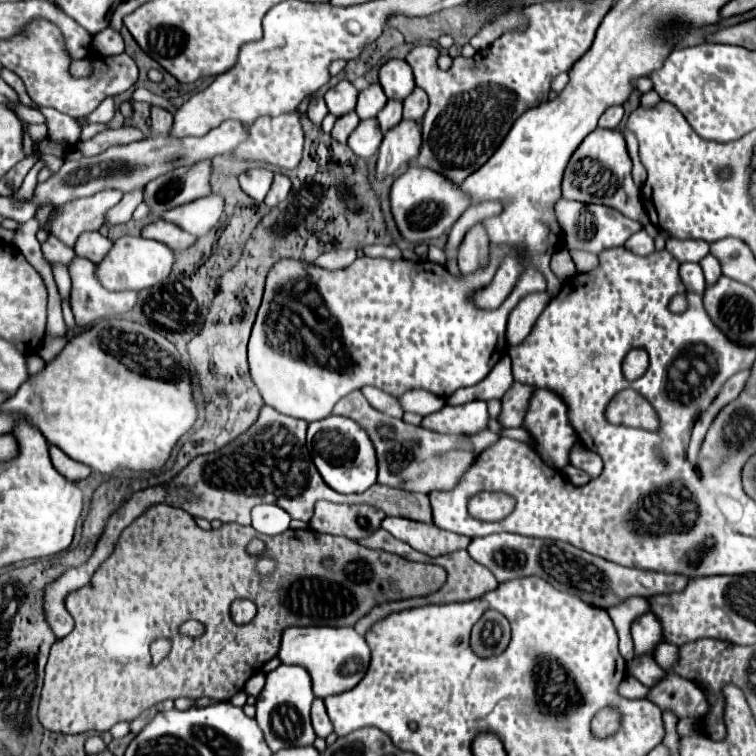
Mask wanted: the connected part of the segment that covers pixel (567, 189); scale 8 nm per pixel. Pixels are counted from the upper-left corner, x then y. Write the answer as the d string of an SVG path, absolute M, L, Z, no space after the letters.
M598 127L582 141L580 149L576 149L576 153L572 155L572 161L568 163L562 181L562 197L582 203L602 203L638 221L640 213L644 213L644 207L640 199L640 189L634 185L630 171L632 159L628 155L622 133Z

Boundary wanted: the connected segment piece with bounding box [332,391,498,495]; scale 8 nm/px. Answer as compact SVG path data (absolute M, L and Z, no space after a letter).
M352 391L340 399L332 413L350 417L368 431L378 455L378 483L412 493L430 495L432 491L448 491L456 487L476 457L498 441L498 435L492 431L482 431L476 437L430 433L372 409L360 391Z

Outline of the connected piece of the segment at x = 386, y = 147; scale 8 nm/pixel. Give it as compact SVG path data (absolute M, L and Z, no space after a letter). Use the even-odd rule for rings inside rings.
M400 121L398 127L384 133L384 141L380 145L378 163L376 163L376 179L386 179L394 175L400 167L414 161L420 151L420 127L414 121Z

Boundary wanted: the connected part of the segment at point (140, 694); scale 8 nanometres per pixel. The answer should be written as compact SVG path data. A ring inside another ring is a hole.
M154 505L150 507L144 515L140 515L130 527L124 529L124 533L120 535L120 541L112 553L112 557L108 557L108 561L104 561L104 565L100 565L100 569L96 571L94 579L92 579L92 585L86 589L78 589L78 591L72 591L68 597L66 597L66 609L70 611L70 615L74 617L76 625L74 625L74 631L70 635L66 635L64 639L58 639L52 649L50 649L50 657L48 657L48 663L46 663L46 677L44 677L44 687L42 687L42 699L40 699L40 709L38 709L38 719L40 723L48 729L48 731L56 731L56 733L70 733L70 735L76 735L76 733L86 733L86 731L108 731L112 729L112 725L120 723L120 721L132 721L136 719L140 713L144 713L146 709L166 701L166 699L178 699L178 697L188 697L188 699L202 699L202 697L208 697L208 699L216 699L216 701L230 701L238 691L244 689L244 683L256 675L260 671L260 667L270 661L272 657L278 655L278 649L280 649L280 637L282 637L282 631L286 627L292 627L292 625L334 625L334 627L344 627L344 625L356 625L356 621L360 621L364 615L368 615L376 605L382 605L382 603L388 603L388 601L398 601L398 599L410 599L410 597L424 597L424 595L430 595L430 593L436 593L448 579L448 573L440 567L440 565L434 565L434 563L414 563L414 561L408 561L400 555L394 555L394 553L386 553L382 549L368 549L364 545L360 545L358 541L352 541L348 537L330 537L330 535L322 535L322 533L316 533L312 529L288 529L286 533L280 533L280 535L274 535L274 537L268 537L268 535L262 535L262 533L256 533L254 527L242 527L238 523L226 523L222 525L220 529L210 529L210 531L204 531L196 525L194 517L182 509L176 509L176 507L170 507L170 505ZM252 537L258 537L266 543L266 551L262 557L266 559L272 559L276 561L276 569L268 575L260 575L256 571L256 563L260 557L252 557L246 553L246 543L252 539ZM324 557L332 557L334 559L334 565L330 569L324 569L320 565L320 561ZM234 599L250 599L252 603L256 603L258 607L258 613L256 617L246 623L246 625L236 625L230 617L230 603ZM188 619L196 619L200 623L206 625L206 633L198 639L192 639L192 637L184 637L178 633L178 627L188 621ZM158 637L168 637L172 639L172 651L168 653L166 659L160 661L158 667L152 665L152 657L150 657L150 643Z

